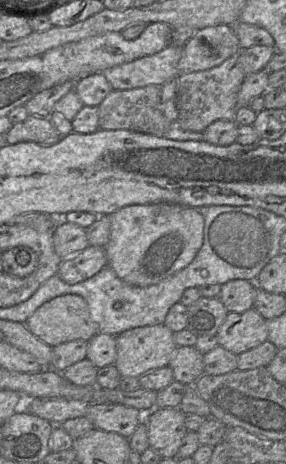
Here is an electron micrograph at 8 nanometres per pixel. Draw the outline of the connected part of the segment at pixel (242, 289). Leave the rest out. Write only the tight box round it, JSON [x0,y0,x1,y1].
[219,279,256,312]

